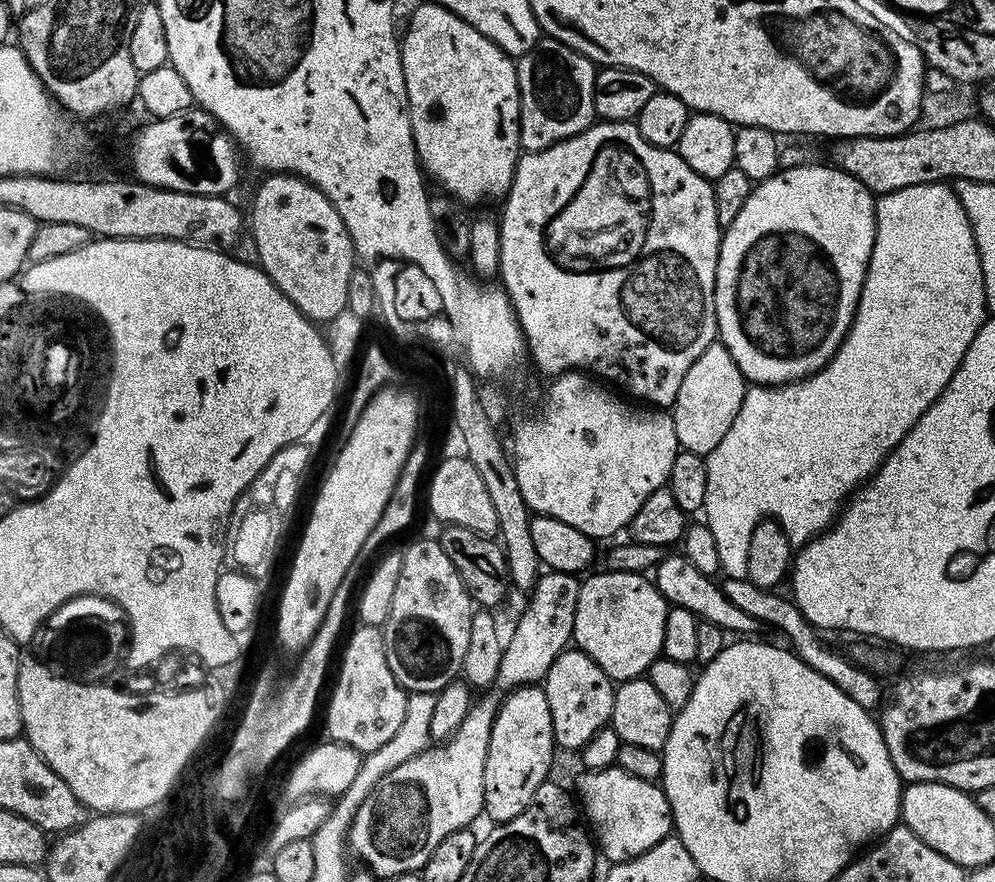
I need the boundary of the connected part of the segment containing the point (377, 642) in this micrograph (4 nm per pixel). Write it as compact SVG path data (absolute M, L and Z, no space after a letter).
M356 626L344 648L340 673L328 700L328 732L332 735L329 737L335 743L350 746L362 754L378 750L378 746L394 738L406 714L408 697L409 693L404 691L394 674L390 674L383 631L376 626Z

